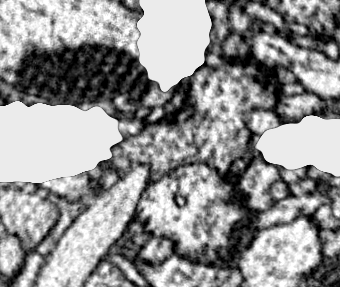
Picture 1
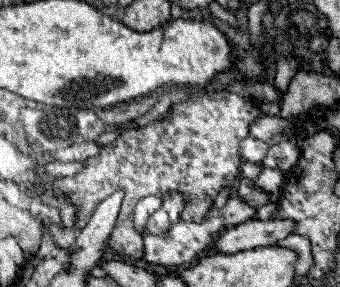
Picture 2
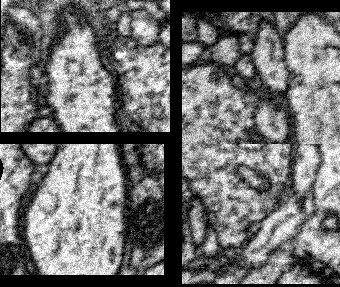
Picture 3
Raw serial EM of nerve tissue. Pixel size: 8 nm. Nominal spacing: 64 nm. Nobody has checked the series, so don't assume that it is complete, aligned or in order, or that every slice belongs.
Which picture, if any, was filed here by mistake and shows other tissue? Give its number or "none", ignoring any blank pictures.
none

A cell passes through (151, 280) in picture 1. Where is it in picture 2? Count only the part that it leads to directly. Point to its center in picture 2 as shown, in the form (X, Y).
(167, 286)

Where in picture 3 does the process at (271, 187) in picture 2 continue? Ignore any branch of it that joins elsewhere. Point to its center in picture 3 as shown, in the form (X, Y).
(209, 34)

